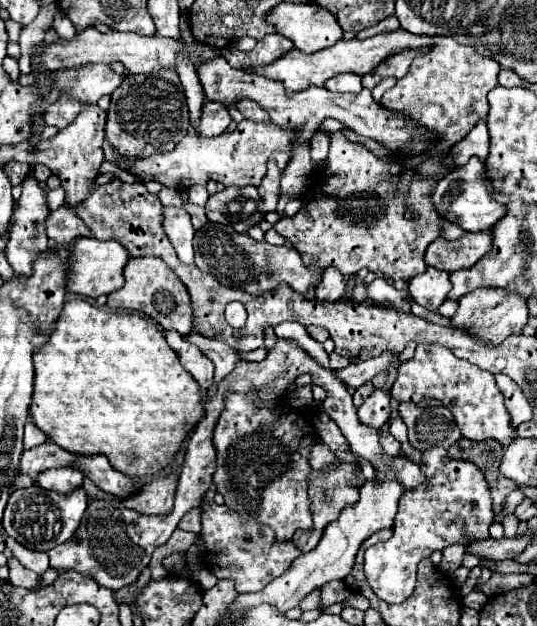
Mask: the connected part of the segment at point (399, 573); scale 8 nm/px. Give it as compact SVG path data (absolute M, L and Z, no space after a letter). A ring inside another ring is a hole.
M424 451L424 459L422 465L424 473L428 475L424 487L420 487L420 491L406 491L400 497L400 507L394 519L394 535L386 541L386 543L378 543L372 545L366 553L364 553L364 575L368 585L372 587L372 591L388 603L402 603L406 601L416 585L416 567L424 557L430 557L432 551L436 549L444 549L450 543L468 543L468 535L472 535L472 539L488 539L488 527L494 521L494 513L492 513L492 497L486 485L486 479L482 475L482 471L468 461L460 461L460 459L448 459L446 451Z

